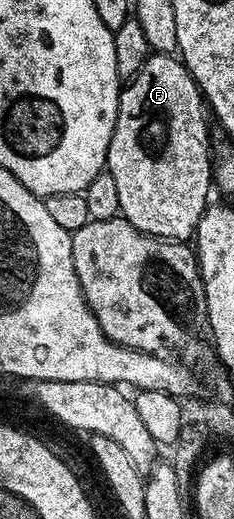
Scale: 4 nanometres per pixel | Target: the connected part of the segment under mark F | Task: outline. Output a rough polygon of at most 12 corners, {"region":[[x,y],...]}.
{"region":[[177,56],[118,94],[105,168],[150,237],[195,236],[208,109]]}

